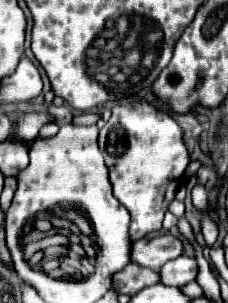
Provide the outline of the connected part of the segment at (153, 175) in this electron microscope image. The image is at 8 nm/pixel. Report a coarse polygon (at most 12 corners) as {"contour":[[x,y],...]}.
{"contour":[[149,101],[113,107],[99,133],[131,239],[159,231],[189,153]]}

